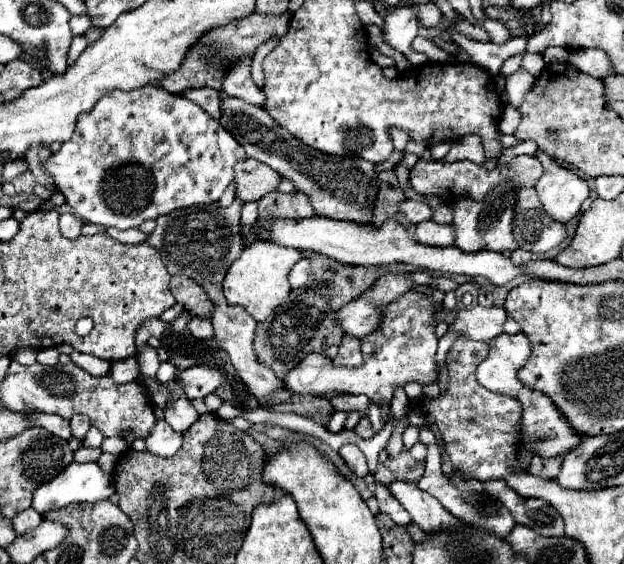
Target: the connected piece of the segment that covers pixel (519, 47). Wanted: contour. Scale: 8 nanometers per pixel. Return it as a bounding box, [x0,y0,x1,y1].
[453,33,527,77]

